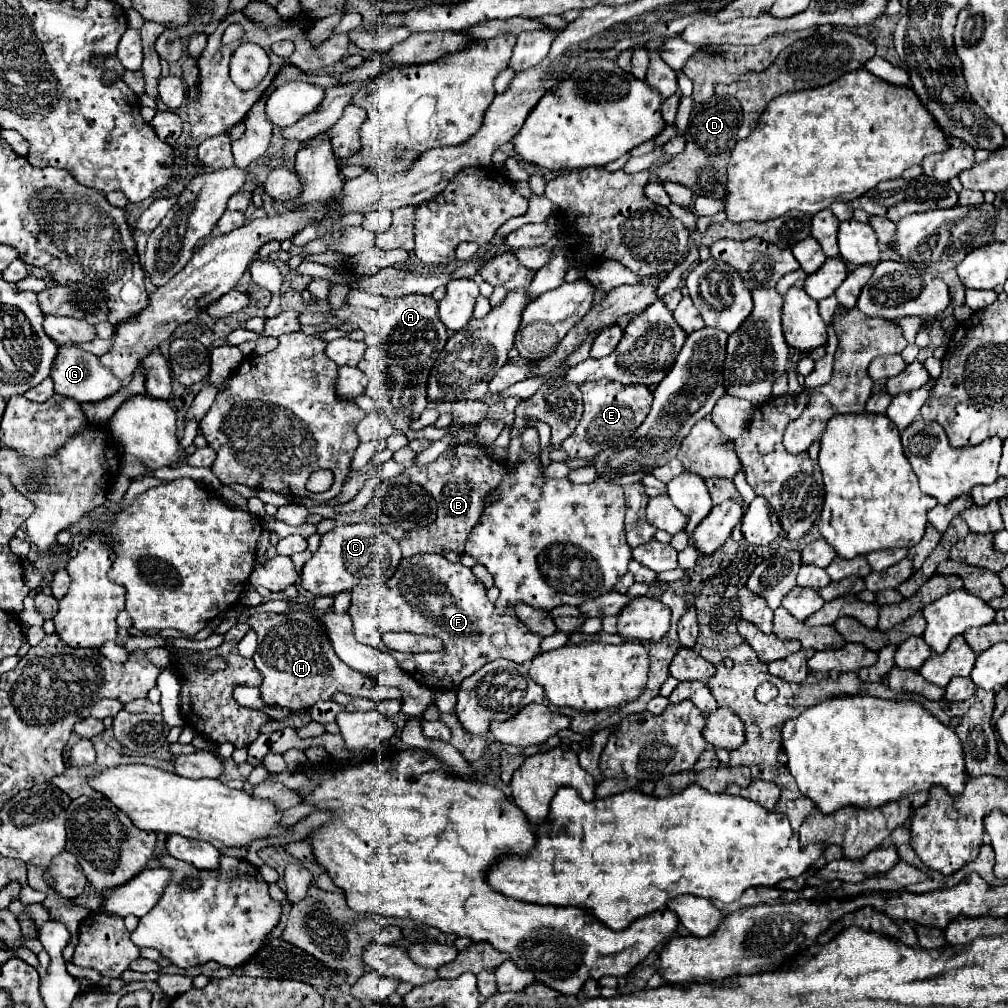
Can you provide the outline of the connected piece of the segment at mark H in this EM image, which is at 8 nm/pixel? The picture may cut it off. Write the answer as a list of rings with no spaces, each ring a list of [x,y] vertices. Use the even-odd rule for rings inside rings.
[[[308,609],[294,613],[256,613],[248,619],[250,629],[258,635],[258,649],[254,653],[254,665],[262,675],[260,697],[266,705],[280,705],[292,711],[310,709],[318,699],[330,699],[342,691],[350,697],[368,697],[372,701],[400,699],[400,691],[372,683],[368,675],[352,671],[334,653],[326,633],[318,629],[318,619]]]

